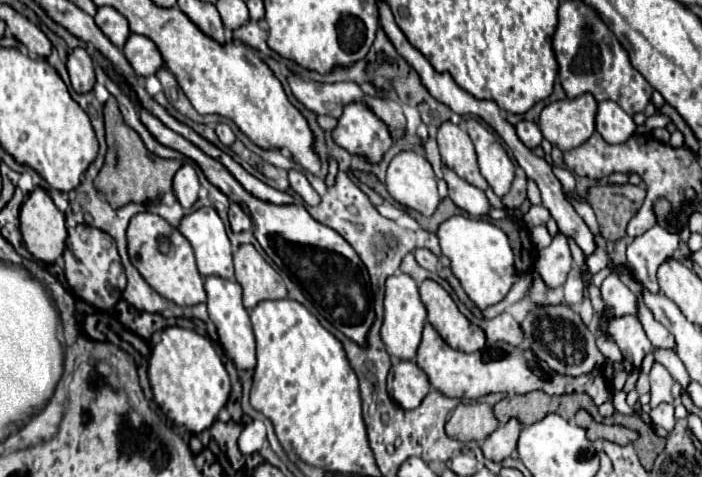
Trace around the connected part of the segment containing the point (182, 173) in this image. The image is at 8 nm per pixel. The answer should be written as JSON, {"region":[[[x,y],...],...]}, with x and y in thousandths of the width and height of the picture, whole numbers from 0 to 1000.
{"region":[[[262,342],[248,367],[248,409],[262,438],[271,438],[282,421],[282,367],[271,342]]]}

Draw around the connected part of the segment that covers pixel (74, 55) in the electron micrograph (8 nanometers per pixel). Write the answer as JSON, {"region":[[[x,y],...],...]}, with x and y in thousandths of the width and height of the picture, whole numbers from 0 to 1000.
{"region":[[[108,99],[100,115],[97,115],[97,153],[100,153],[100,170],[105,191],[111,195],[125,195],[131,191],[137,166],[134,166],[134,128],[131,119],[123,111],[123,103]]]}

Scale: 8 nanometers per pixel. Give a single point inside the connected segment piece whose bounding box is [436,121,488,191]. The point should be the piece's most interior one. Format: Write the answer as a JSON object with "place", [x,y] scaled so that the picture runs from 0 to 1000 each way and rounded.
{"place":[651,319]}

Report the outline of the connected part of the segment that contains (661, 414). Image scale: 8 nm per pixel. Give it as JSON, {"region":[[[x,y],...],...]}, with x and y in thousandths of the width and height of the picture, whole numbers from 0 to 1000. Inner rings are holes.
{"region":[[[952,845],[937,849],[934,857],[926,862],[926,878],[929,878],[934,891],[946,895],[949,904],[957,904],[957,899],[960,899],[960,887],[963,887],[963,878],[960,878],[960,849],[952,849]]]}

